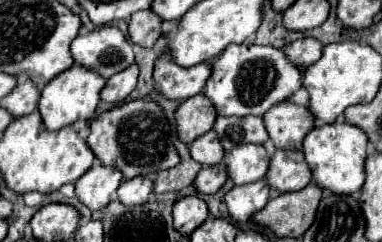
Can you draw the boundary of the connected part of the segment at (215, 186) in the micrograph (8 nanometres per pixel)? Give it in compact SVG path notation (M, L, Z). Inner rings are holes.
M214 165L214 167L204 167L196 181L194 181L194 187L200 191L200 193L216 193L228 179L228 173L226 173L226 165Z

